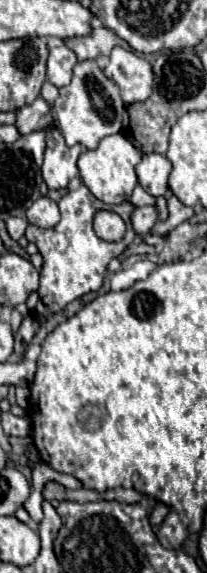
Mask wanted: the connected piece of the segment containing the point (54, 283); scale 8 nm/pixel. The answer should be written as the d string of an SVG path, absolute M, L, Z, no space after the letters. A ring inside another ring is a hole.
M82 184L76 190L68 190L62 198L60 198L60 212L62 218L60 222L50 228L36 228L36 226L28 226L26 228L26 238L28 242L34 242L44 258L44 266L40 272L40 300L42 304L50 310L50 312L60 312L64 310L72 300L88 294L88 292L96 292L102 288L104 282L104 274L108 268L108 262L116 256L120 256L134 240L134 230L130 224L130 216L134 212L134 204L132 202L122 202L118 206L108 206L108 210L120 214L128 226L124 240L120 242L104 242L100 240L94 230L92 230L92 218L96 214L96 210L102 210L102 202L92 196L92 192Z

